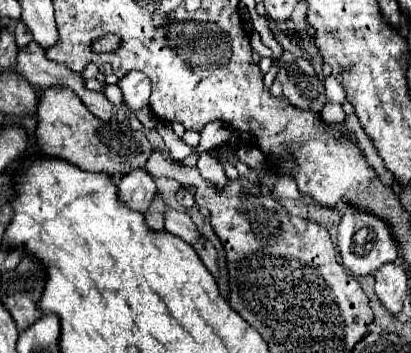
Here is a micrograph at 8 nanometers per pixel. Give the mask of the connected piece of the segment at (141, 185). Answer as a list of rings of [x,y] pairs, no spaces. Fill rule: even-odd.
[[[129,173],[129,177],[121,177],[117,181],[117,197],[123,201],[129,209],[137,213],[145,213],[151,205],[151,201],[157,195],[155,181],[149,173]]]

